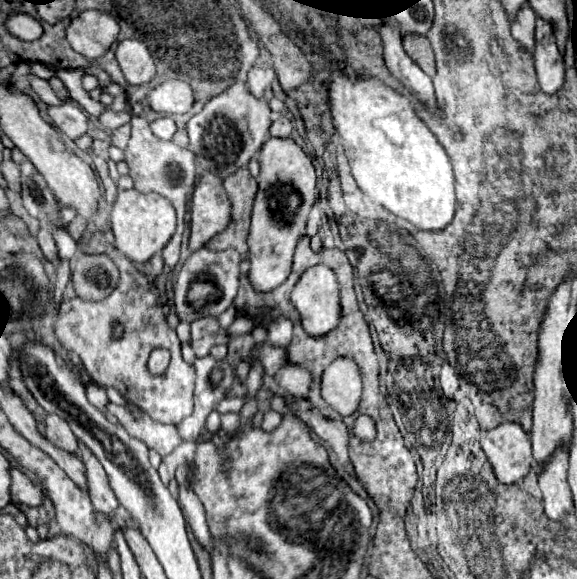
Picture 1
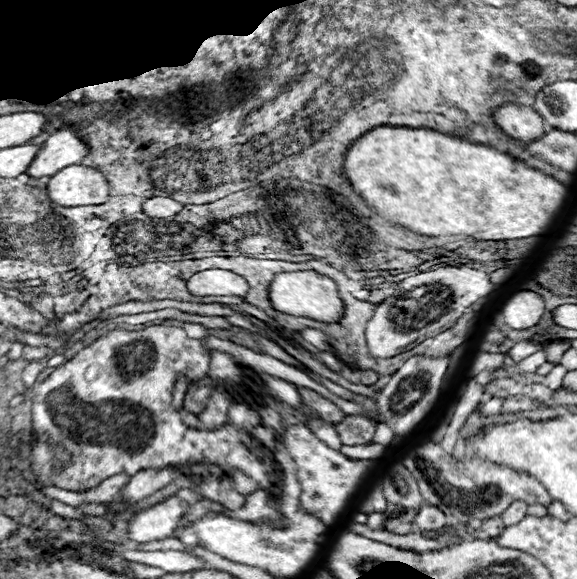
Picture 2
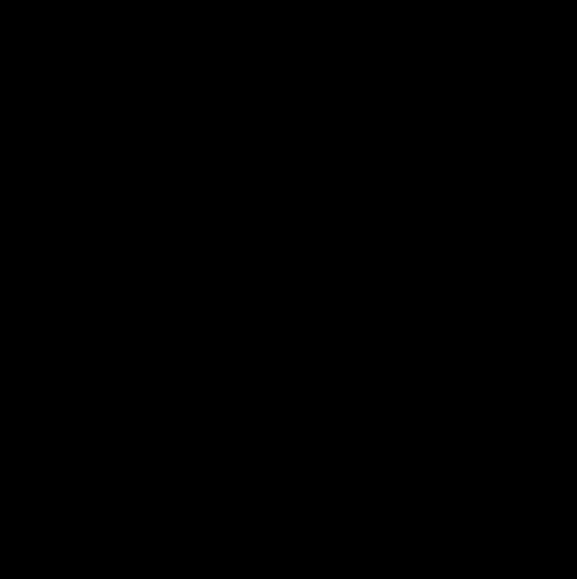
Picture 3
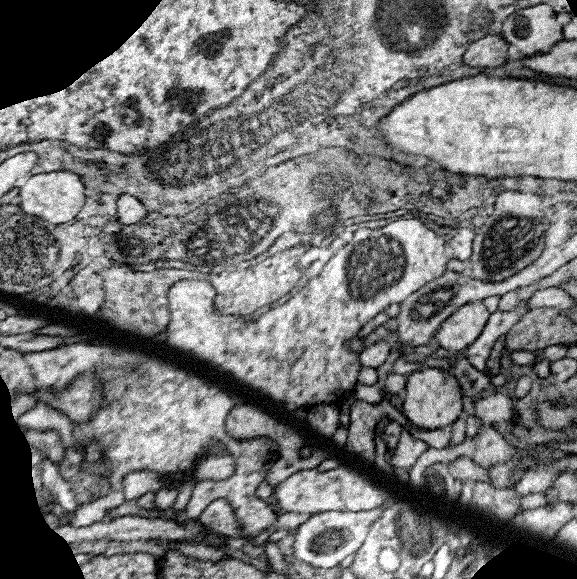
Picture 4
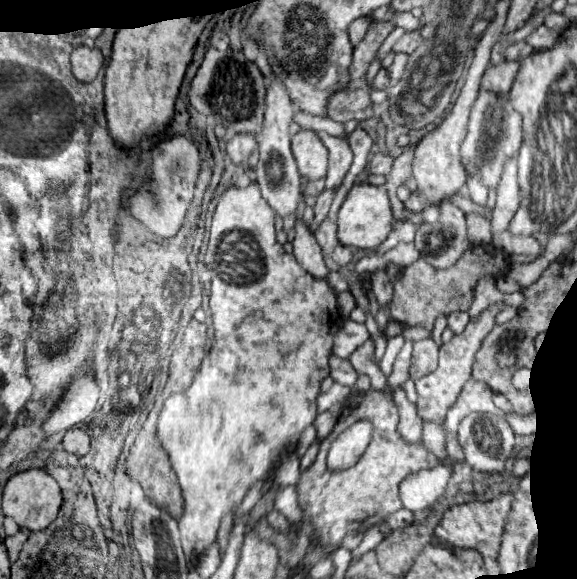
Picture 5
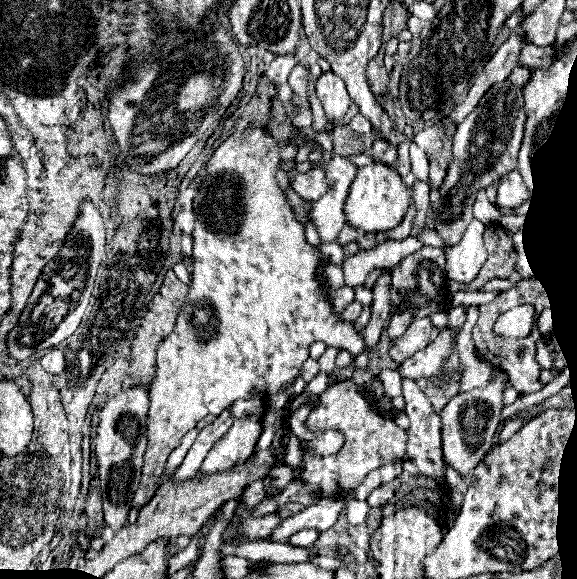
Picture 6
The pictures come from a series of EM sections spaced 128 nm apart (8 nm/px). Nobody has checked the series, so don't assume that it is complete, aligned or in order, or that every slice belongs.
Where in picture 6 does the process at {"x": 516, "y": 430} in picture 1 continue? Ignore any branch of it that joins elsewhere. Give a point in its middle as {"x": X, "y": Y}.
{"x": 1, "y": 413}

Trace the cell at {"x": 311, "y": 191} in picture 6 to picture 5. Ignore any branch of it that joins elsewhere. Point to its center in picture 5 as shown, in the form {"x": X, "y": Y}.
{"x": 322, "y": 207}

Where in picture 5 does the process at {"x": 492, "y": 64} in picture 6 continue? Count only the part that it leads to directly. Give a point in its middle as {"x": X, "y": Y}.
{"x": 523, "y": 1}

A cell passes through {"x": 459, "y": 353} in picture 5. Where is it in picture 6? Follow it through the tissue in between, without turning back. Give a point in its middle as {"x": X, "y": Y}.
{"x": 426, "y": 363}

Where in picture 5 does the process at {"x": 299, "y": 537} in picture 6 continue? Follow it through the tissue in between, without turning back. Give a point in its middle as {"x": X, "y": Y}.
{"x": 372, "y": 540}

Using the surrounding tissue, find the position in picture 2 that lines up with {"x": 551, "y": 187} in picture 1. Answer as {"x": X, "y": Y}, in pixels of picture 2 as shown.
{"x": 327, "y": 30}

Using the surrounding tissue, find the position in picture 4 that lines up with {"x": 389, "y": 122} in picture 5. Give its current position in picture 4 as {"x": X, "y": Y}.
{"x": 514, "y": 393}

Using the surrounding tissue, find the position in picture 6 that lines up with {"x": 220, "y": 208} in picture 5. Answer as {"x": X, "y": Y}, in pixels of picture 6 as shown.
{"x": 229, "y": 128}

